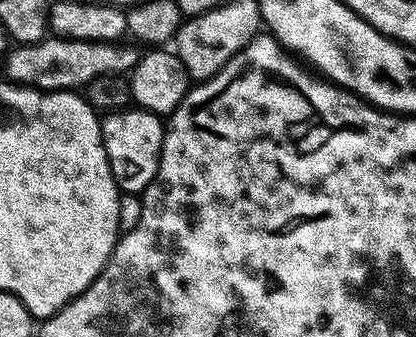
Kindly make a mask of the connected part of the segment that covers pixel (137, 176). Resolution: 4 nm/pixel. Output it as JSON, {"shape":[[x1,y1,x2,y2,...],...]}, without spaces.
{"shape":[[124,108,108,113,102,119,101,125,113,180,122,193,142,195,144,188,157,176,163,147,164,119,158,114,150,114,147,110]]}

